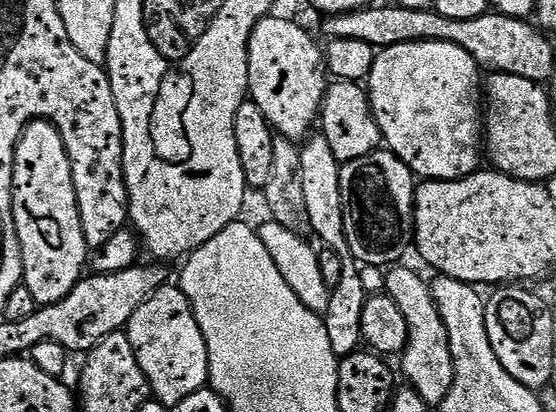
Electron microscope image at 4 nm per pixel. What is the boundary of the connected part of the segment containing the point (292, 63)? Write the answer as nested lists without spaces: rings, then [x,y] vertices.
[[[274,18],[262,19],[250,35],[248,95],[281,138],[283,135],[286,139],[302,141],[311,134],[310,126],[319,122],[322,98],[326,96],[328,72],[324,51],[300,24]]]

